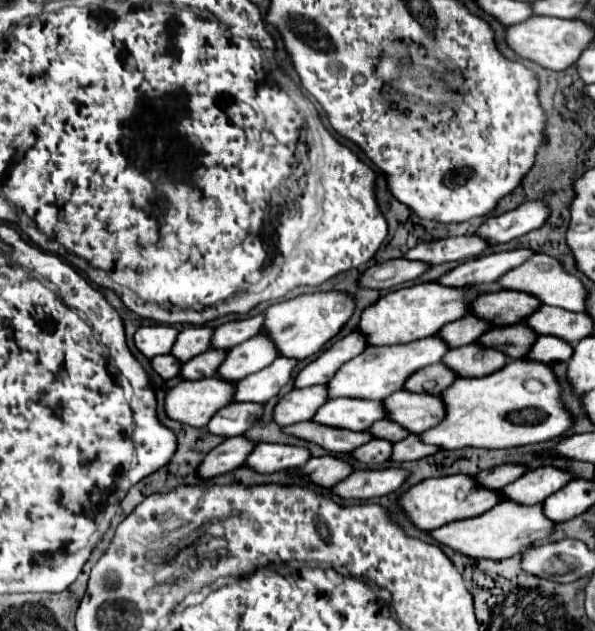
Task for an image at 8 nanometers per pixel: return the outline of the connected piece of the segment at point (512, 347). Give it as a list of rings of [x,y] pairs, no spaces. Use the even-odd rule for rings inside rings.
[[[517,323],[509,327],[493,327],[477,341],[479,345],[487,345],[489,349],[499,349],[501,353],[507,353],[509,359],[523,359],[523,353],[531,349],[535,339],[535,333],[527,325]]]

